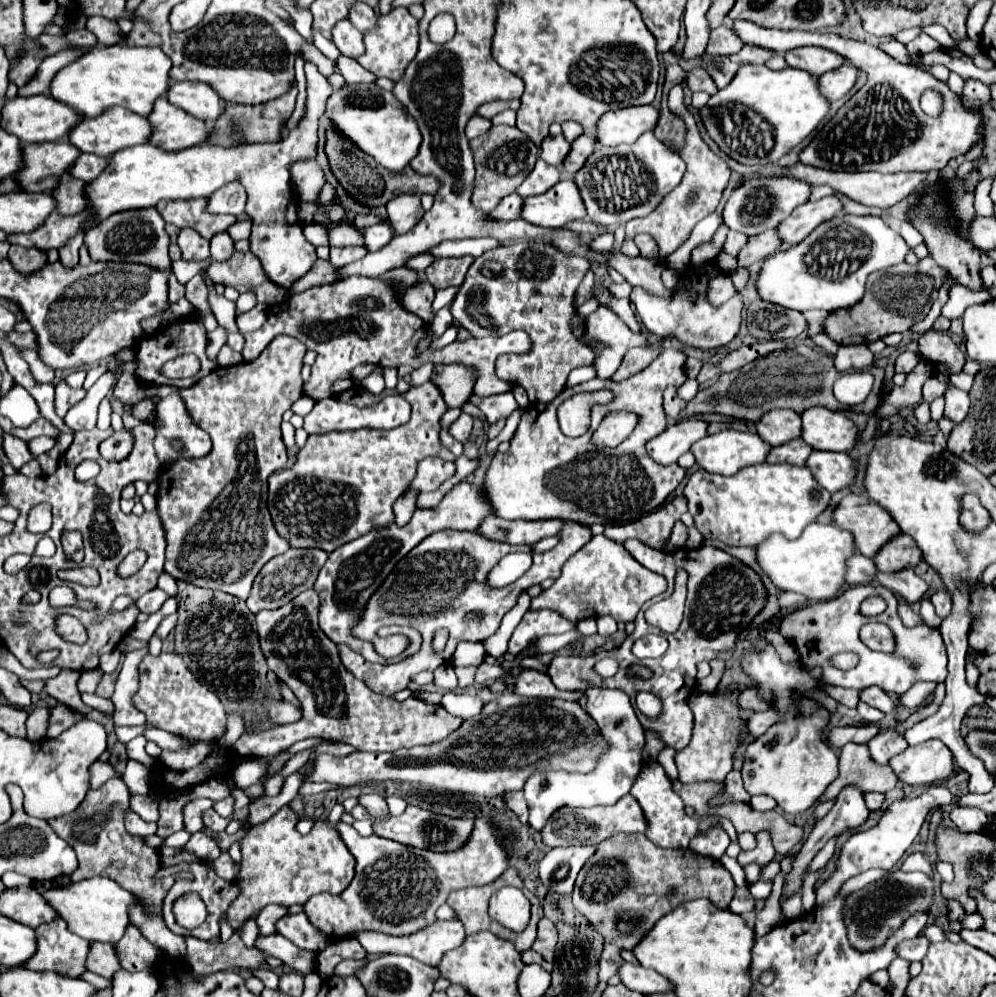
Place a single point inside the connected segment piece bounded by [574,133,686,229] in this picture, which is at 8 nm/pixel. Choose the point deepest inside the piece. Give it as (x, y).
(648, 171)

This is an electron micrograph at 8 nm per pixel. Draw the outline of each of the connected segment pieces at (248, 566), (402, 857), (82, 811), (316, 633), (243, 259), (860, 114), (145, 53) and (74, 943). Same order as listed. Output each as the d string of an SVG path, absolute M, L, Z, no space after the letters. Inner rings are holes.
M288 335L276 337L258 359L232 367L218 367L208 377L200 379L188 389L180 389L188 411L198 427L208 431L212 451L202 459L176 459L160 469L158 475L158 517L164 525L166 537L166 563L164 571L174 579L190 581L204 589L216 589L234 597L246 599L258 571L272 557L288 551L288 543L278 537L268 507L268 475L284 469L288 455L282 443L280 421L284 411L300 399L300 369L306 347Z
M486 817L476 821L472 837L464 843L464 847L452 853L416 849L378 835L362 837L346 823L336 823L336 831L356 859L356 875L348 889L344 889L338 897L322 893L310 897L304 905L304 913L310 923L330 939L350 937L360 931L380 931L386 935L416 933L436 921L434 913L446 901L448 893L492 883L508 867L508 857Z
M120 777L108 779L104 787L96 791L88 791L88 797L84 799L84 805L76 809L76 813L70 813L68 817L58 817L48 821L58 837L68 841L76 855L78 855L78 869L72 873L72 881L90 879L96 875L112 877L120 887L140 895L146 903L152 905L152 913L160 915L162 899L166 891L172 887L176 877L182 877L177 873L161 879L154 879L154 873L160 869L160 857L158 851L152 847L146 847L140 837L132 837L124 829L124 809L128 807L130 791L126 783ZM106 787L108 787L108 803L106 803Z
M312 589L300 593L276 611L258 611L256 633L268 667L294 691L304 707L304 715L288 727L268 727L241 736L231 747L240 756L276 755L306 737L326 737L368 753L394 753L402 747L434 745L464 723L462 717L450 715L442 705L422 699L396 701L372 693L362 681L348 673L340 663L336 643L318 627L318 595Z
M234 251L232 257L222 263L212 261L212 265L210 265L210 269L206 269L206 273L210 275L210 279L214 283L232 285L240 293L254 291L256 301L260 305L282 303L288 295L288 289L276 287L276 285L272 285L272 281L268 281L268 275L264 273L260 259L256 259L254 253L250 253L250 251L248 253Z
M734 21L734 33L744 45L756 45L784 55L788 49L814 45L840 53L856 69L866 71L868 79L856 95L846 101L838 113L822 125L812 141L800 151L798 159L804 165L830 169L830 171L940 171L936 161L950 161L952 157L964 155L976 141L980 115L970 113L962 107L962 101L948 89L946 83L936 81L930 73L924 73L912 65L898 63L878 47L848 39L836 33L808 33L808 31L778 31L764 29L750 21ZM926 89L936 89L944 99L944 111L938 117L930 117L920 107L920 97Z
M94 47L74 63L62 67L50 85L50 97L76 109L80 117L96 117L104 109L120 105L136 115L148 115L154 99L168 91L170 57L160 47Z
M62 919L36 927L36 953L22 967L36 971L56 971L68 977L84 973L88 941L70 933Z

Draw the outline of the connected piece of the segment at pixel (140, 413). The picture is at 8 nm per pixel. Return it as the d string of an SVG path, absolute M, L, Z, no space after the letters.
M145 398L138 405L132 407L131 411L135 418L142 422L153 422L155 420L155 402L150 398Z

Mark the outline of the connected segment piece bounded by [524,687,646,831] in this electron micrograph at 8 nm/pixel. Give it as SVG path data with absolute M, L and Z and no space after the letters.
M590 687L586 693L586 711L596 721L600 735L604 737L604 753L592 773L568 773L568 771L544 771L534 773L524 783L524 799L530 809L528 823L540 831L544 821L562 805L568 807L596 807L612 805L624 797L644 767L644 729L630 705L630 697L624 691L612 691L604 687Z

